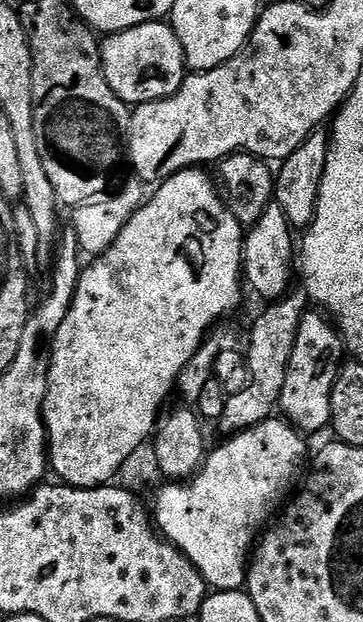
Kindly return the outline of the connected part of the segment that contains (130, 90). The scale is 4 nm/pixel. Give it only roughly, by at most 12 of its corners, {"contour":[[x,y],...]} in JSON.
{"contour":[[164,21],[109,34],[104,76],[129,105],[170,97],[186,74]]}

